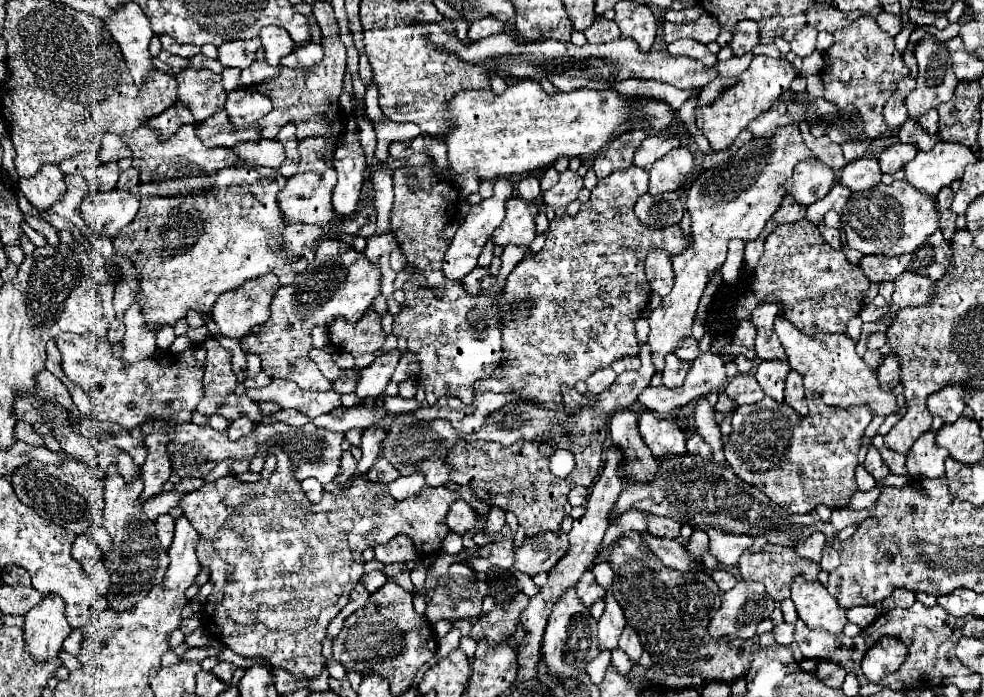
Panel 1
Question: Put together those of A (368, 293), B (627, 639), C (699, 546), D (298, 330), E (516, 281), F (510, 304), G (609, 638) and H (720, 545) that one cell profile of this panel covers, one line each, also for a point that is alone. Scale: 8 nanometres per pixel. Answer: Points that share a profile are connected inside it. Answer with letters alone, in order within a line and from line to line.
A D
B
C
E F
G
H

